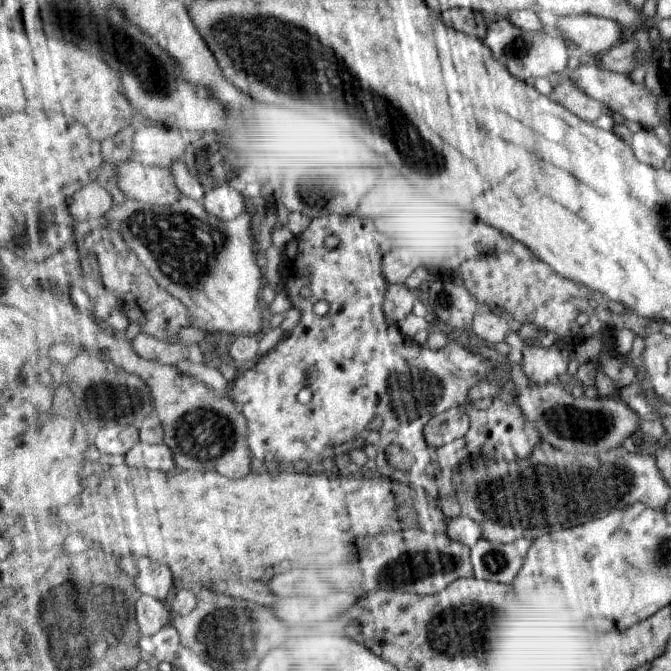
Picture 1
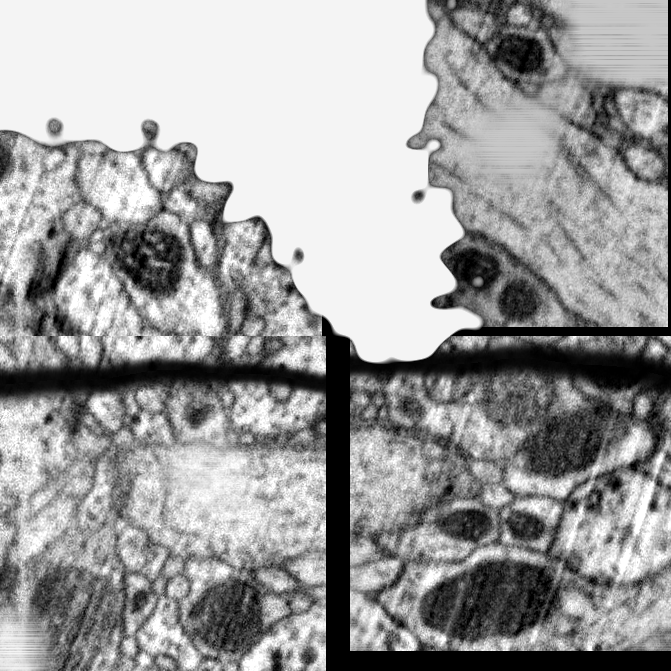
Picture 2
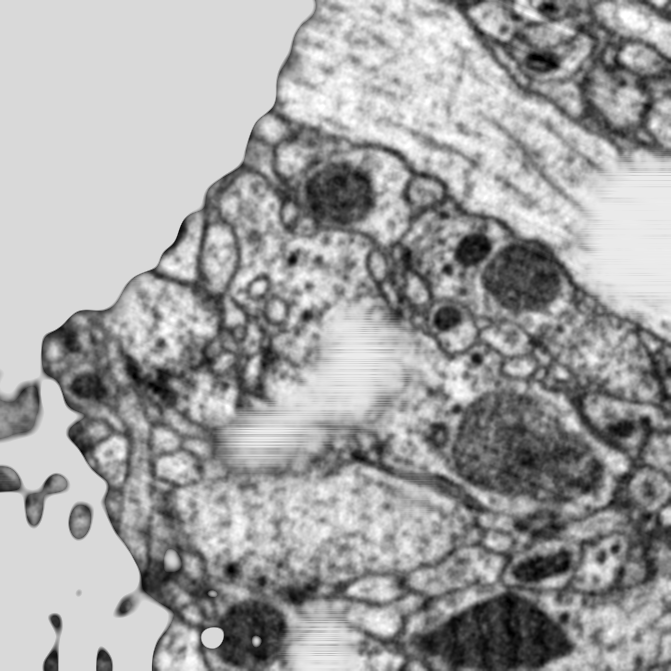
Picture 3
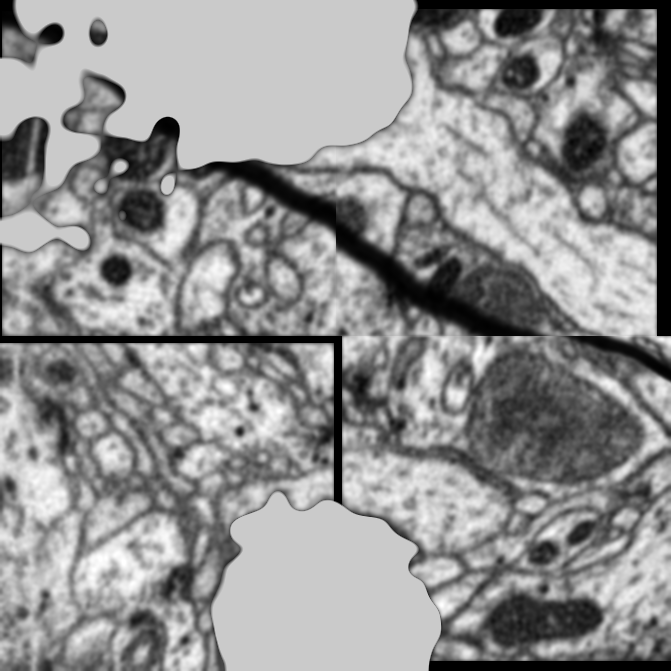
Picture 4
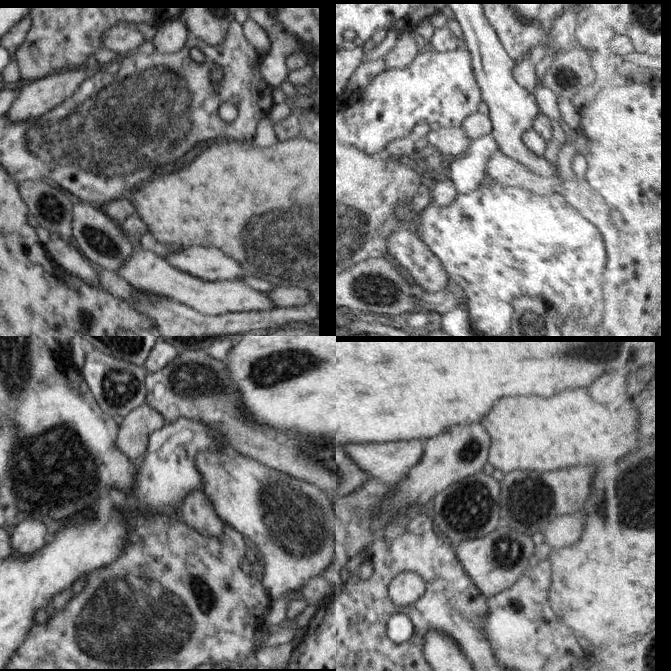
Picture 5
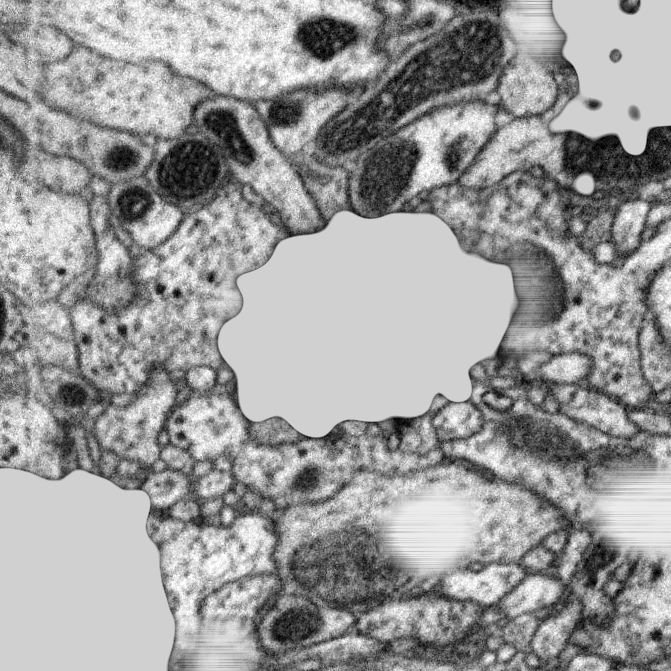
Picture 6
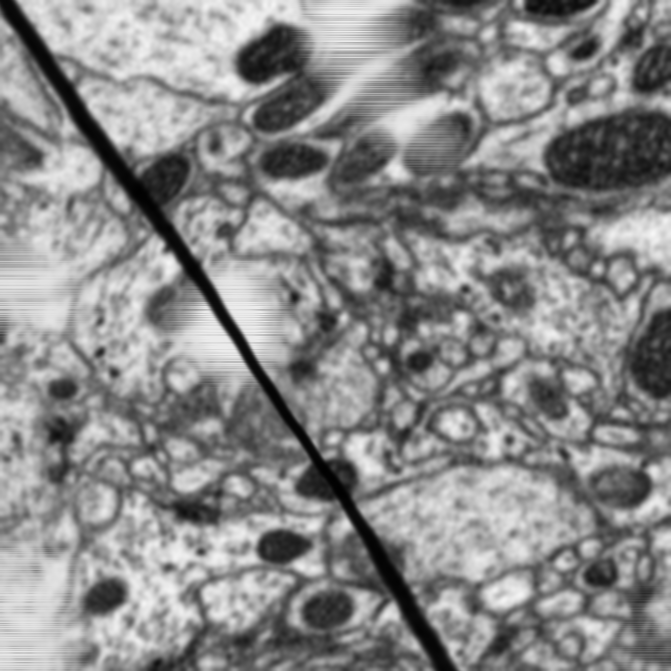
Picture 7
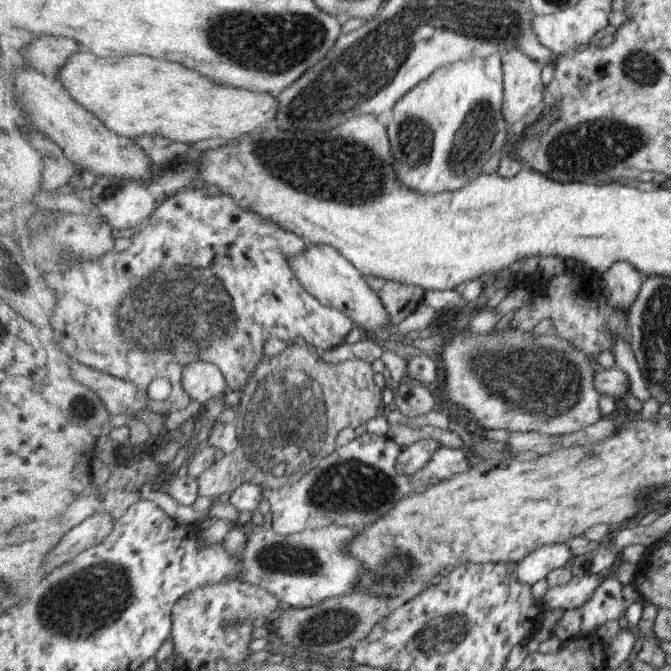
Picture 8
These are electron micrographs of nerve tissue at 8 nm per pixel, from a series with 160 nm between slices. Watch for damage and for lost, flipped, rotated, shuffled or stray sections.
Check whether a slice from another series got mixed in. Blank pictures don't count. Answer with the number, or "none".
none

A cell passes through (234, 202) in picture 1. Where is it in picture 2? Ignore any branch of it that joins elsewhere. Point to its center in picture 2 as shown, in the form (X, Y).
(204, 236)

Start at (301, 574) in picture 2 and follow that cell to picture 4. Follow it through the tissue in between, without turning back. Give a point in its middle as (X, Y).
(432, 573)

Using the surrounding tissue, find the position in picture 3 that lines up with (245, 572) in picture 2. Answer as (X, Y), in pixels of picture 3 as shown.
(255, 594)

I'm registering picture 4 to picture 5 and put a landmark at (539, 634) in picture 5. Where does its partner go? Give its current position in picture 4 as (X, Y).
(97, 279)

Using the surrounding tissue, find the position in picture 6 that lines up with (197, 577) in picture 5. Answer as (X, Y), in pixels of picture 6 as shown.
(467, 235)

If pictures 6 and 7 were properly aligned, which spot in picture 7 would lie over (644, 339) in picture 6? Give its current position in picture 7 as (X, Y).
(637, 352)

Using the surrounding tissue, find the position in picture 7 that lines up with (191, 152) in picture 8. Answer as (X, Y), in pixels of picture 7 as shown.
(173, 167)

